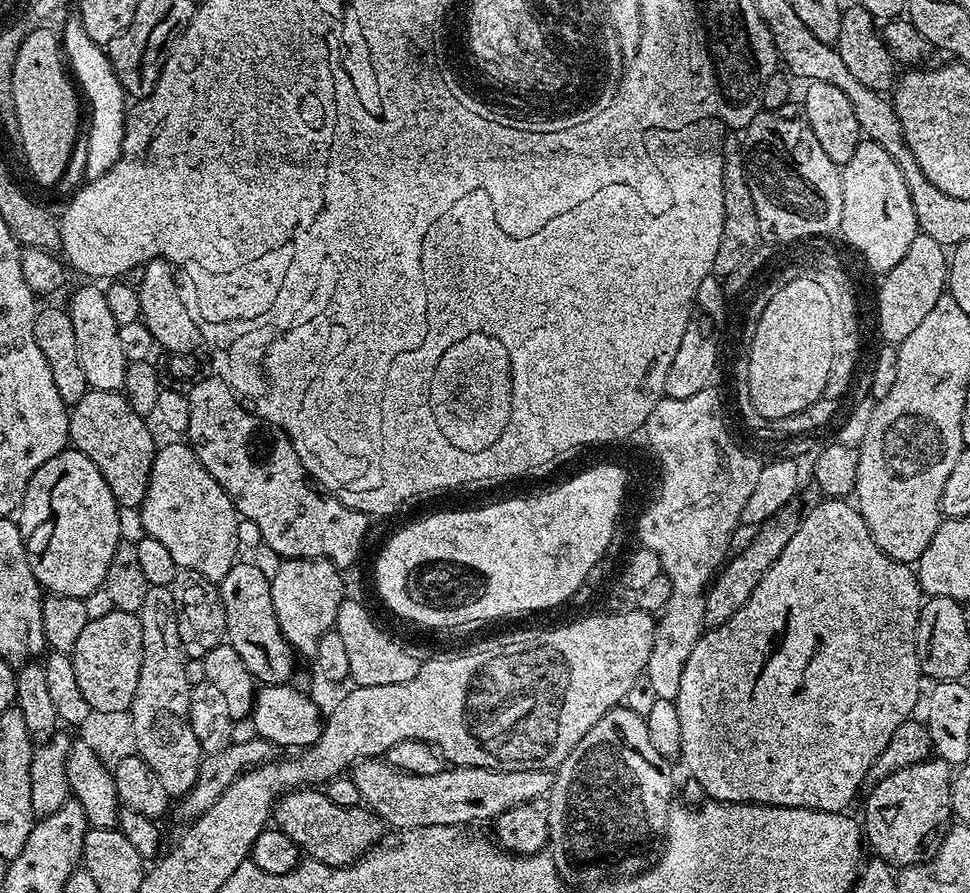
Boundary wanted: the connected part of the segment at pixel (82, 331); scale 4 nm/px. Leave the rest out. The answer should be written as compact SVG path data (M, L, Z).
M96 284L80 287L66 304L66 311L73 323L75 341L78 342L79 362L86 380L93 391L108 392L124 387L128 357L122 340L122 326L110 310L107 293Z

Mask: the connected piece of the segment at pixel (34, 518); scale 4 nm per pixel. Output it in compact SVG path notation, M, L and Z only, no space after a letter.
M75 450L59 452L50 462L38 466L34 478L26 486L24 501L20 504L18 525L24 540L25 552L29 558L30 570L42 589L53 596L86 597L94 590L104 587L106 566L114 558L114 550L122 543L120 536L120 515L114 494L106 486L106 478L86 458L86 454Z

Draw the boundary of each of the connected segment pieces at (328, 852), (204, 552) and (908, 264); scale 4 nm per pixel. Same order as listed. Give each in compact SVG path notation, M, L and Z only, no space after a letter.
M312 786L294 788L279 797L274 805L274 824L300 847L305 857L335 868L353 864L386 836L384 821L371 808L337 806L324 791Z
M186 442L161 443L150 470L150 482L144 501L138 509L143 535L166 546L177 569L188 569L219 582L238 562L240 524L232 499L198 462L194 450Z
M917 234L914 242L906 249L906 255L898 261L889 272L883 273L880 293L874 296L874 324L880 328L883 343L888 346L899 346L906 338L910 338L920 323L938 306L948 286L949 253L945 245L939 244L934 238Z

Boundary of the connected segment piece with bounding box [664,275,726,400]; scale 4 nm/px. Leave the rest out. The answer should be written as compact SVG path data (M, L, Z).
M715 275L702 278L702 283L698 285L696 301L692 303L690 322L686 322L686 334L682 334L678 354L674 354L674 362L670 362L670 374L666 374L664 395L667 399L691 398L693 394L698 394L698 390L709 387L713 383L712 375L715 374L716 363L720 360L720 331L724 328L724 299L726 299L726 293L723 283Z

